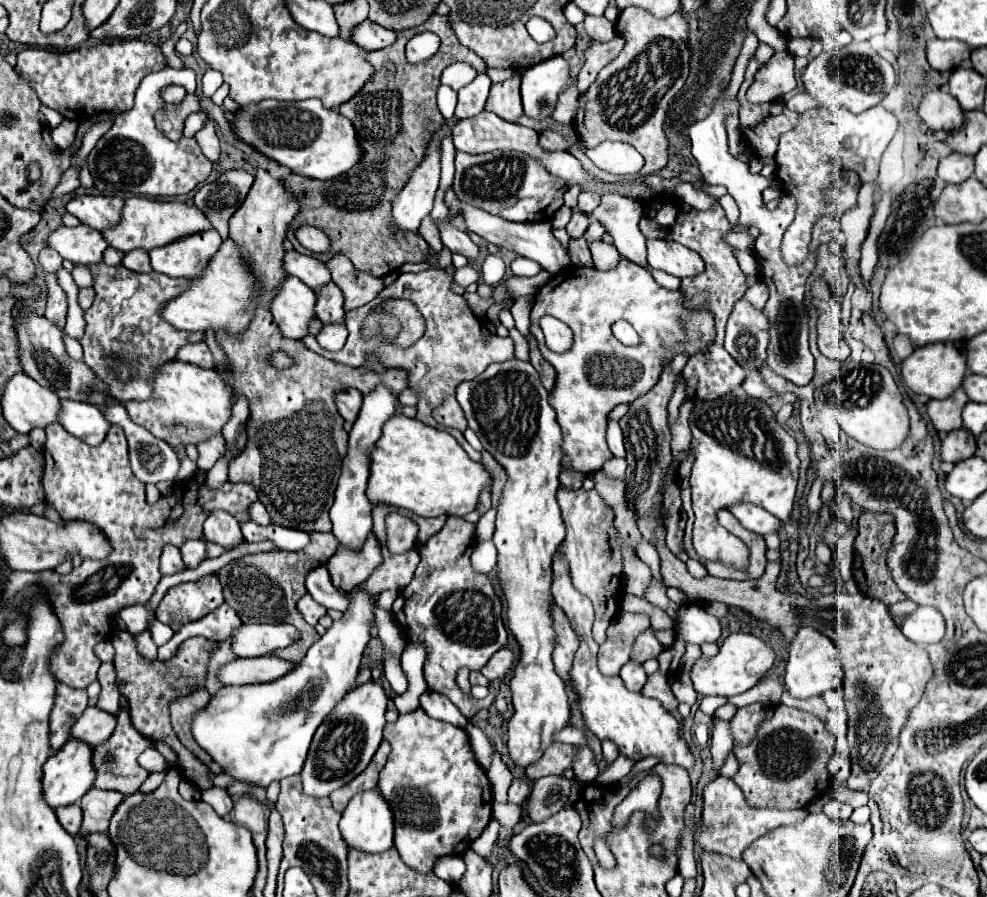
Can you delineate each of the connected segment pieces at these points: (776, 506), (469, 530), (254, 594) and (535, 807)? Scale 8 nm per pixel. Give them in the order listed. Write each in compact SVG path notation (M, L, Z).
M741 388L717 400L695 402L691 414L691 452L695 456L689 478L695 510L693 548L705 560L717 560L737 570L749 564L749 548L717 522L717 512L739 502L765 508L781 522L791 518L799 480L797 442L777 422L771 404L747 396Z
M391 512L385 518L387 524L387 548L395 554L417 550L421 564L415 570L411 584L399 592L393 614L403 628L409 642L423 644L427 648L425 660L425 682L433 692L445 694L465 718L471 718L481 709L489 708L496 693L489 693L488 699L476 700L467 696L455 682L455 674L461 666L483 668L487 660L507 644L507 632L501 620L501 600L495 596L491 580L479 574L471 566L471 554L475 548L475 524L457 516L449 516L443 530L431 536L425 544L417 546L417 524Z
M311 532L311 542L299 550L299 552L285 552L285 550L273 550L273 552L259 552L251 554L245 558L239 558L233 564L227 564L217 572L223 592L225 592L225 602L239 614L243 624L261 624L261 622L287 622L299 628L301 640L285 650L273 652L279 658L291 660L291 662L301 662L309 650L319 640L319 634L313 626L309 626L301 614L297 612L297 596L305 596L305 574L315 568L317 564L325 564L337 550L337 540L333 538L331 532Z
M543 776L533 782L533 792L527 798L527 812L533 822L541 822L557 814L569 800L573 780L565 776Z

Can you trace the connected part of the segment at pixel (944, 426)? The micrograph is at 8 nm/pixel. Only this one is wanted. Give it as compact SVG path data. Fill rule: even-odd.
M959 388L955 390L949 398L945 400L929 400L927 404L927 414L933 422L933 426L937 428L939 434L943 432L951 432L963 426L961 420L961 408L969 402L969 398L965 396L965 390Z

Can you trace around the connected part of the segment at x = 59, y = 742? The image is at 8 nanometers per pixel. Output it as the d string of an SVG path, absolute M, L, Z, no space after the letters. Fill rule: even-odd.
M57 682L55 690L55 704L49 716L49 744L53 750L59 750L69 740L69 728L73 720L81 716L87 708L87 692L69 688L67 684Z

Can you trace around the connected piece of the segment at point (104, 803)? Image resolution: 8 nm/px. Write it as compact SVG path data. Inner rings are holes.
M91 788L91 790L81 798L81 808L83 808L81 834L107 832L109 820L111 820L111 816L113 816L117 804L121 804L123 798L125 798L125 796L123 796L121 792Z

